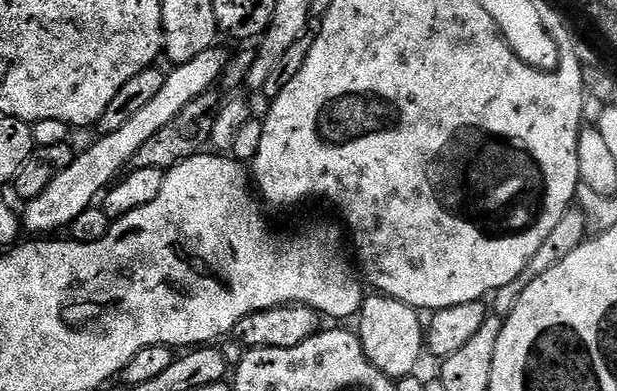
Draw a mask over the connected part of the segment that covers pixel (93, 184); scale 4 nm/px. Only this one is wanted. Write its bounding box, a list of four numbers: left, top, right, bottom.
[21,49,229,236]

